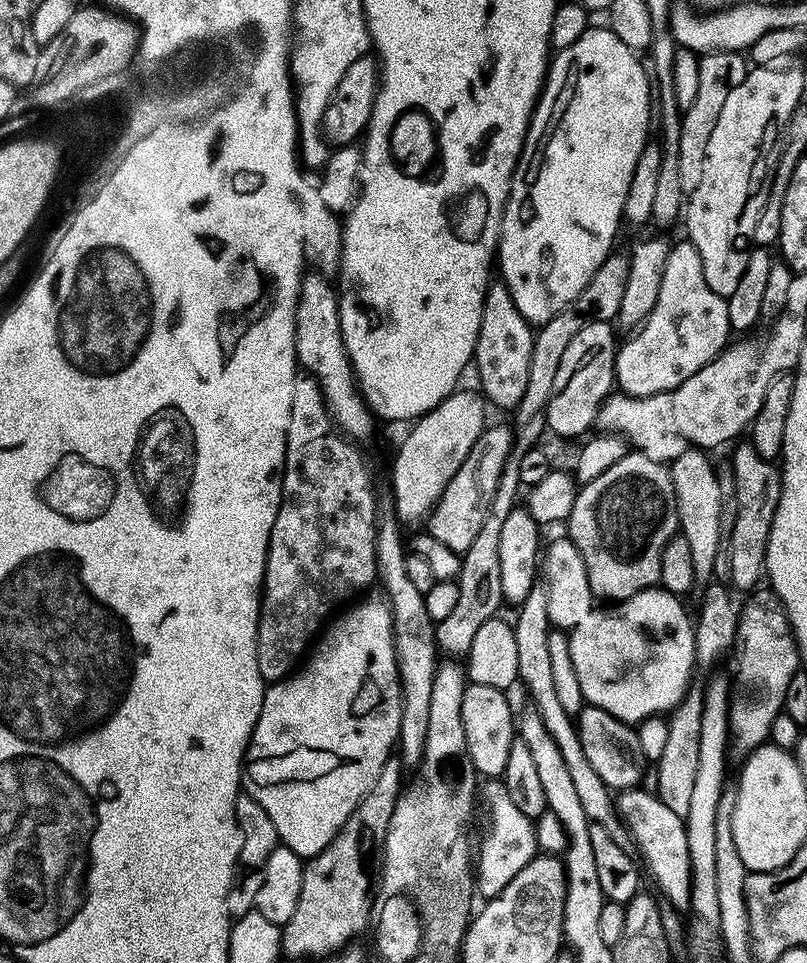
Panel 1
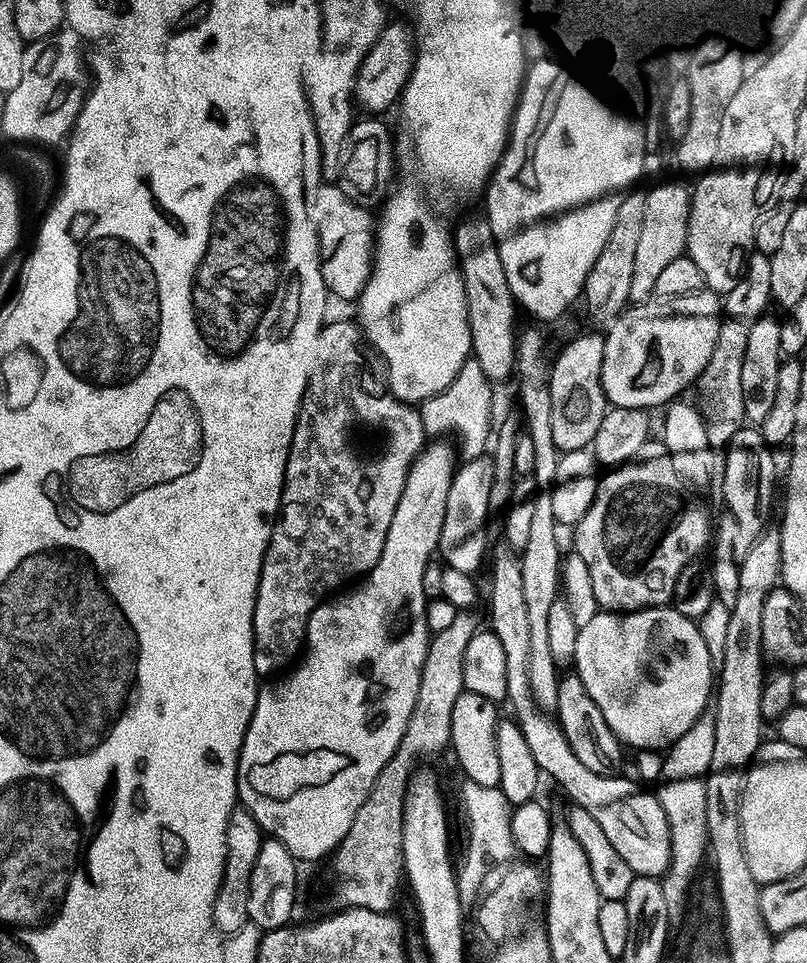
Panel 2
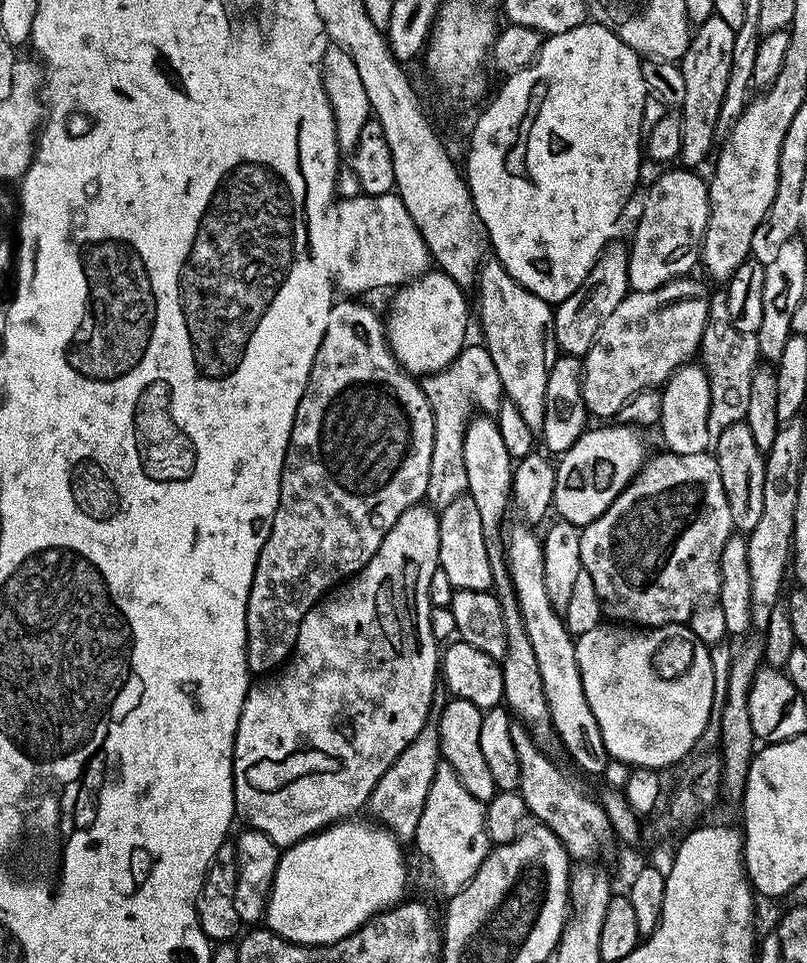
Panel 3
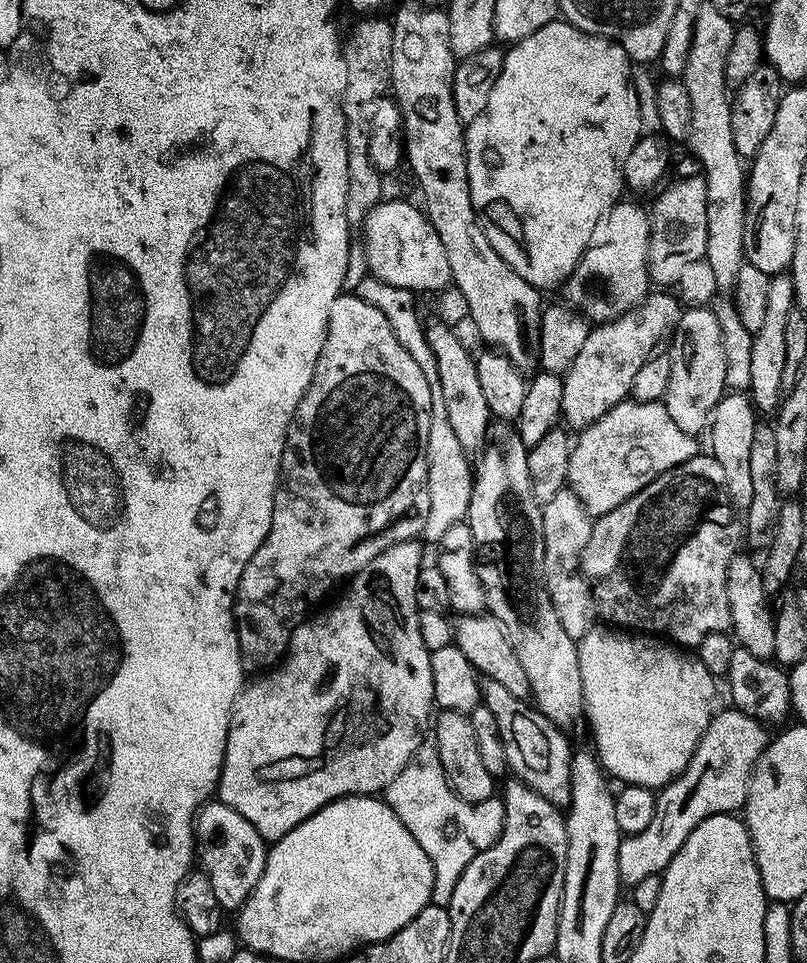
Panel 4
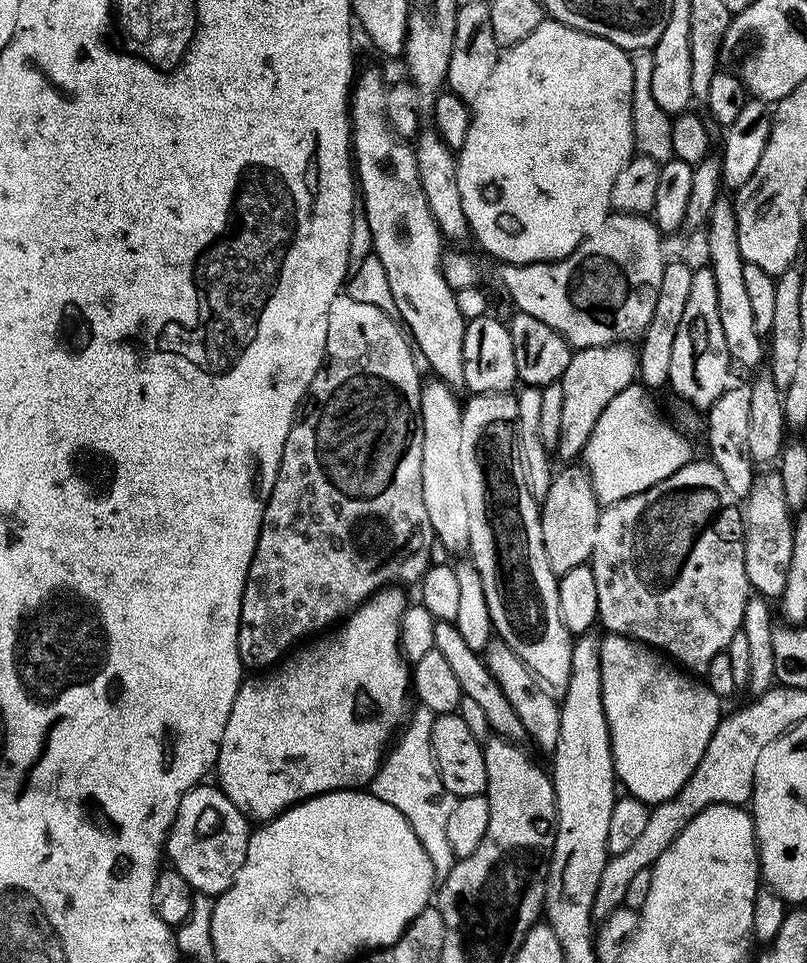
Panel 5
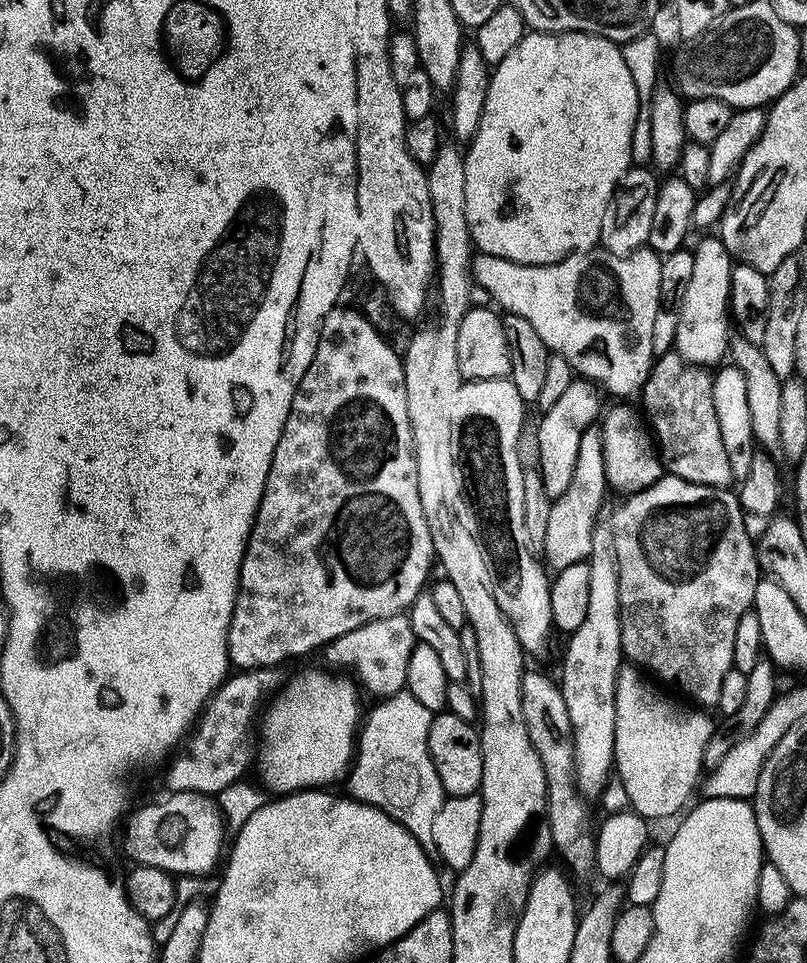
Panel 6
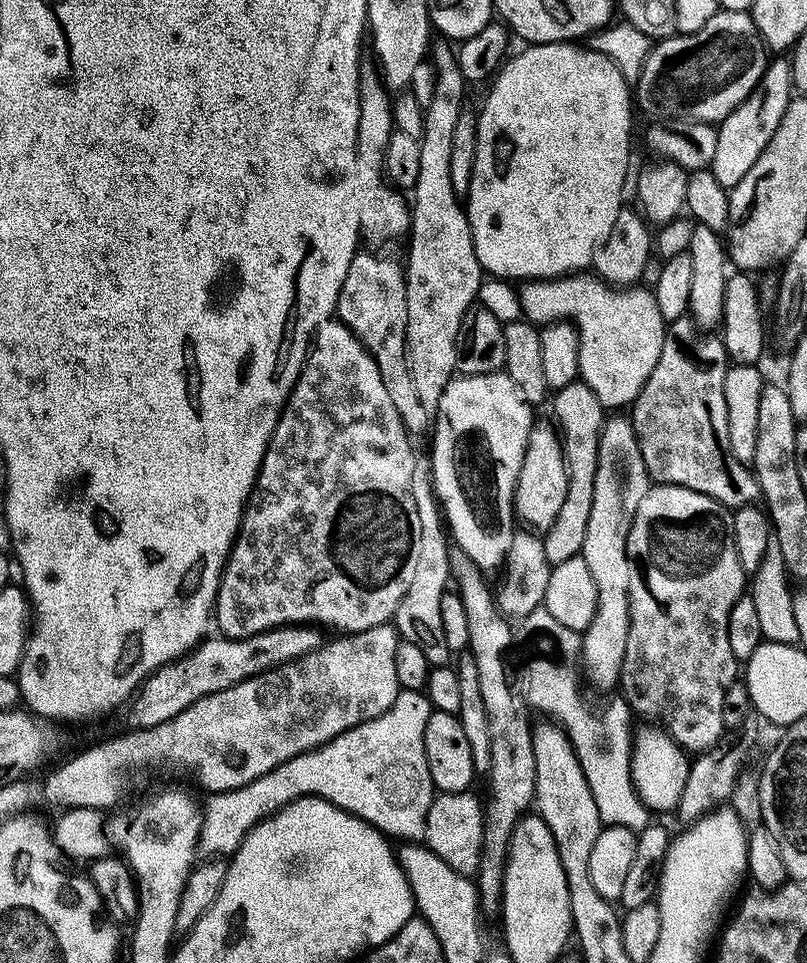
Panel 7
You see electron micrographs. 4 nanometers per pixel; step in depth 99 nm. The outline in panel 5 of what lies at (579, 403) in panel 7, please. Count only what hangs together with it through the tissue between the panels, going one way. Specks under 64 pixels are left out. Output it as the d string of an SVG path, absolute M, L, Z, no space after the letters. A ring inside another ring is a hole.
M564 466L561 472L559 469L553 475L550 490L546 490L546 498L540 504L542 542L546 546L550 570L554 570L557 578L574 570L574 566L582 566L591 561L598 534L598 518L602 511L602 506L596 500L588 469L583 466L572 467L576 466Z

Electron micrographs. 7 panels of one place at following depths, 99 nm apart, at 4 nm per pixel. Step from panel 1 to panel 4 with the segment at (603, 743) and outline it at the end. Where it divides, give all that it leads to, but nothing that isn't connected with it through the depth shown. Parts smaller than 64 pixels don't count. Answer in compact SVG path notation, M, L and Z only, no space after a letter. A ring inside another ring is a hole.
M496 422L488 429L488 439L478 459L480 461L474 464L472 497L466 522L470 526L470 534L474 534L476 559L482 562L479 569L488 599L487 611L496 616L502 626L506 626L506 638L510 638L510 646L514 646L514 654L518 654L522 670L526 670L526 678L532 687L531 699L536 709L550 718L556 728L569 730L586 716L582 674L576 653L578 644L570 638L570 634L566 634L566 630L562 630L562 622L558 622L558 614L554 610L552 589L548 587L548 580L544 576L542 504L530 486L528 447L511 423Z

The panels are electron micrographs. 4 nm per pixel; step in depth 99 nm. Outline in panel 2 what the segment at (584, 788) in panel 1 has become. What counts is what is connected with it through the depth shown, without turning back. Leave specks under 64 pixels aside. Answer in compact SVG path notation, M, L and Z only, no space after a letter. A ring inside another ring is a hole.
M536 490L533 493L533 522L530 525L529 541L520 552L520 569L522 570L522 595L525 596L526 614L529 616L530 633L530 678L531 692L535 702L547 712L555 711L558 700L560 672L550 651L550 641L547 635L547 615L554 602L560 596L562 580L562 551L558 546L556 531L558 525L554 518L553 496Z

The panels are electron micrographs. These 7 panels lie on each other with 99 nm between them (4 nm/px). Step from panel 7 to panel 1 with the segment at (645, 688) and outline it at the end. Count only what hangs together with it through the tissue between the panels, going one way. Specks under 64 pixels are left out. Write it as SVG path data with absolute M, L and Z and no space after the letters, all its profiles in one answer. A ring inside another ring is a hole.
M635 450L629 451L628 454L618 462L614 462L609 469L602 474L598 474L593 481L583 485L576 493L576 501L570 510L566 521L567 539L574 542L574 546L578 546L578 550L582 554L582 562L586 562L586 578L590 582L590 590L593 597L602 599L604 602L619 602L630 598L634 594L638 594L647 588L655 588L660 584L660 571L662 570L662 550L672 541L673 536L677 535L680 527L680 519L678 518L678 510L676 509L676 495L674 494L674 486L672 485L672 473L661 461L652 460L644 455L643 452Z

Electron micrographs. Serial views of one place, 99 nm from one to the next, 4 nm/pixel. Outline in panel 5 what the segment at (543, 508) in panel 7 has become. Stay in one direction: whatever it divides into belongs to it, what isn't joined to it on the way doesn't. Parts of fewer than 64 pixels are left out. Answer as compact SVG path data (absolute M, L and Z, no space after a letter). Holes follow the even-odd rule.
M621 342L607 344L601 348L581 348L573 351L565 374L558 381L562 386L562 434L555 451L564 459L564 462L575 461L572 459L575 456L577 459L583 453L586 442L594 430L594 422L598 422L602 410L606 410L610 398L614 398L614 394L622 394L622 390L626 390L626 386L630 386L637 379L638 352L635 347L632 349L630 345L631 343Z

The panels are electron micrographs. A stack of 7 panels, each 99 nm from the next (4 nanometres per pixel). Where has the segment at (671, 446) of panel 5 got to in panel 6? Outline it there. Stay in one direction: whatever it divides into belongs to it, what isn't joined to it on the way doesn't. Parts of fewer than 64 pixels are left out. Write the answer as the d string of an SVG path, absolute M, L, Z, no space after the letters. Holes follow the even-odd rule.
M620 402L617 408L603 413L600 437L604 447L606 462L606 478L613 489L623 494L641 492L650 487L662 475L660 454L654 443L654 437L646 423L645 417L639 411L631 408L631 403Z

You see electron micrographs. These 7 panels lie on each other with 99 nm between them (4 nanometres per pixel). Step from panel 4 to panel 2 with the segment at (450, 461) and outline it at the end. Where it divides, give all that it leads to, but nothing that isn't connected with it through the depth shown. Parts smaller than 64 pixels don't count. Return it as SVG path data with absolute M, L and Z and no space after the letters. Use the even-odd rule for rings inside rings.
M474 358L463 364L454 382L444 391L421 401L418 411L422 418L425 435L438 438L440 434L456 434L461 441L459 451L465 459L483 455L486 444L490 442L492 425L490 426L490 410L492 408L492 382L482 372L482 368Z

